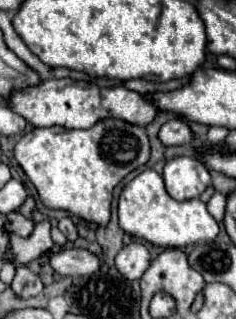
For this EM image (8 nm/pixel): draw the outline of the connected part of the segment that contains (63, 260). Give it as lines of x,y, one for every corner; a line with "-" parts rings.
64,249
50,257
50,265
62,277
88,277
100,269
104,259
100,255
90,253
88,249

